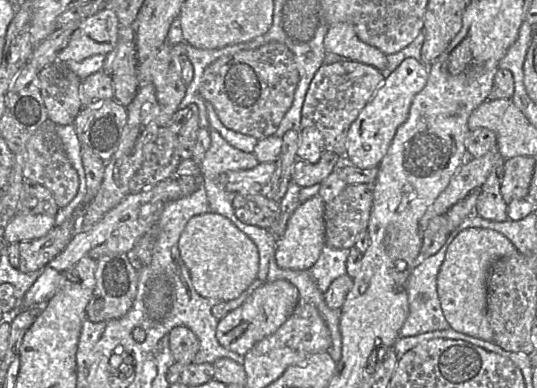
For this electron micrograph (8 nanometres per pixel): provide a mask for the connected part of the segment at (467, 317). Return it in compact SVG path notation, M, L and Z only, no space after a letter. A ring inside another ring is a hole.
M468 228L456 235L447 248L437 277L438 298L450 329L485 341L493 340L487 317L487 274L495 261L517 252L510 240L491 229Z

